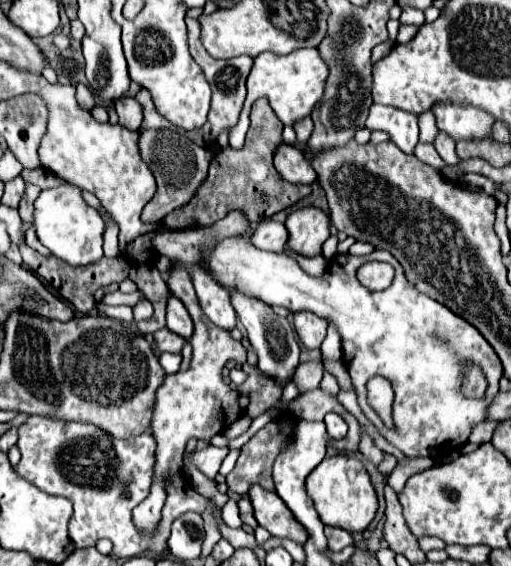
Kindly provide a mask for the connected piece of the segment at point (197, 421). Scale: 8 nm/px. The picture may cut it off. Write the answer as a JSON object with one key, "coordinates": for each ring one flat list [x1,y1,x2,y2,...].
{"coordinates":[[175,263,173,269,169,271,169,275,165,277,165,281,169,285,169,291,183,301,183,305,187,307,187,311,195,323,195,331,189,339,189,343,193,345,193,359,191,359,189,371,167,375,165,383,157,391,157,403,155,403,153,421,151,421,151,431,153,431,153,437,157,441,155,483,151,487,149,497,133,509,133,523,145,535,151,535,161,521,161,509,163,509,165,497,167,497,167,493,163,489,165,477,181,471,183,447,187,445,187,441,196,438,209,443,213,436,222,433,231,423,235,423,241,417,239,391,229,387,227,383,223,383,221,369,227,363,227,359,241,359,241,363,247,361,245,347,231,337,231,331,221,329,205,319,205,315,199,307,193,283,191,283,185,267]]}

